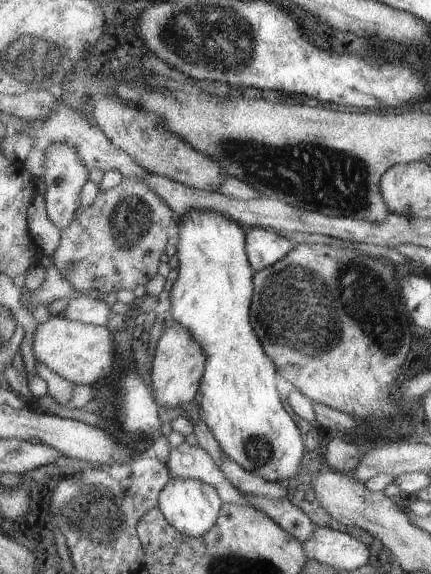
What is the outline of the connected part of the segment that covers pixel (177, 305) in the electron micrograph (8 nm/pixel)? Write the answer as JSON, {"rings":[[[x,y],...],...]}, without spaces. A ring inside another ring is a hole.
{"rings":[[[191,210],[179,220],[175,234],[178,236],[180,267],[170,294],[171,312],[179,328],[185,328],[206,352],[206,370],[194,401],[200,408],[200,418],[213,430],[224,454],[231,460],[261,478],[286,483],[299,474],[305,448],[301,430],[285,410],[277,390],[278,367],[267,354],[251,320],[251,300],[255,294],[253,278],[256,272],[247,254],[247,229],[213,210]]]}

